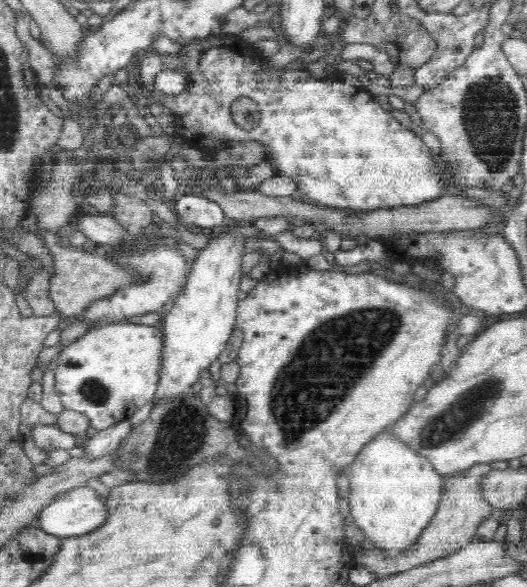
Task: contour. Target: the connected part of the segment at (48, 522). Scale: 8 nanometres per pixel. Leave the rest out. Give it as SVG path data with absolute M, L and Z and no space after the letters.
M84 486L70 488L40 512L38 527L56 537L88 535L108 520L106 502L96 490Z

